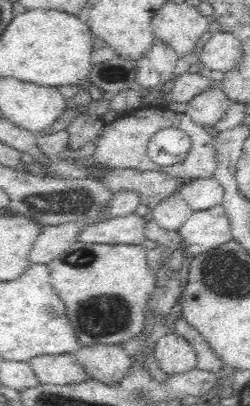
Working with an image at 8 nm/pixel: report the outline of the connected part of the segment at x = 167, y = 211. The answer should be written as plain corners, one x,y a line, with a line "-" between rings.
177,190
156,204
152,208
151,215
159,227
178,232
191,213
191,207
185,203

